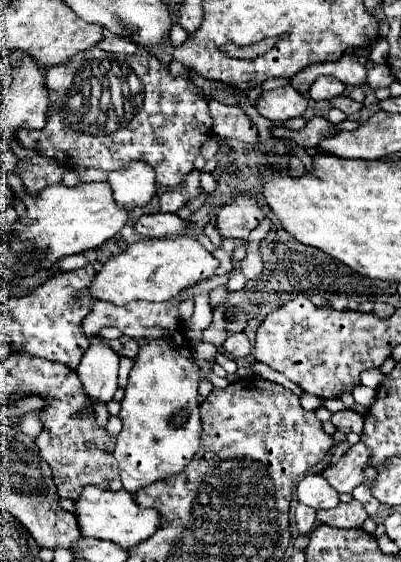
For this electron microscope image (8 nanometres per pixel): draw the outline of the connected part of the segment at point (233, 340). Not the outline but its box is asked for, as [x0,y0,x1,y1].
[222,331,252,357]

